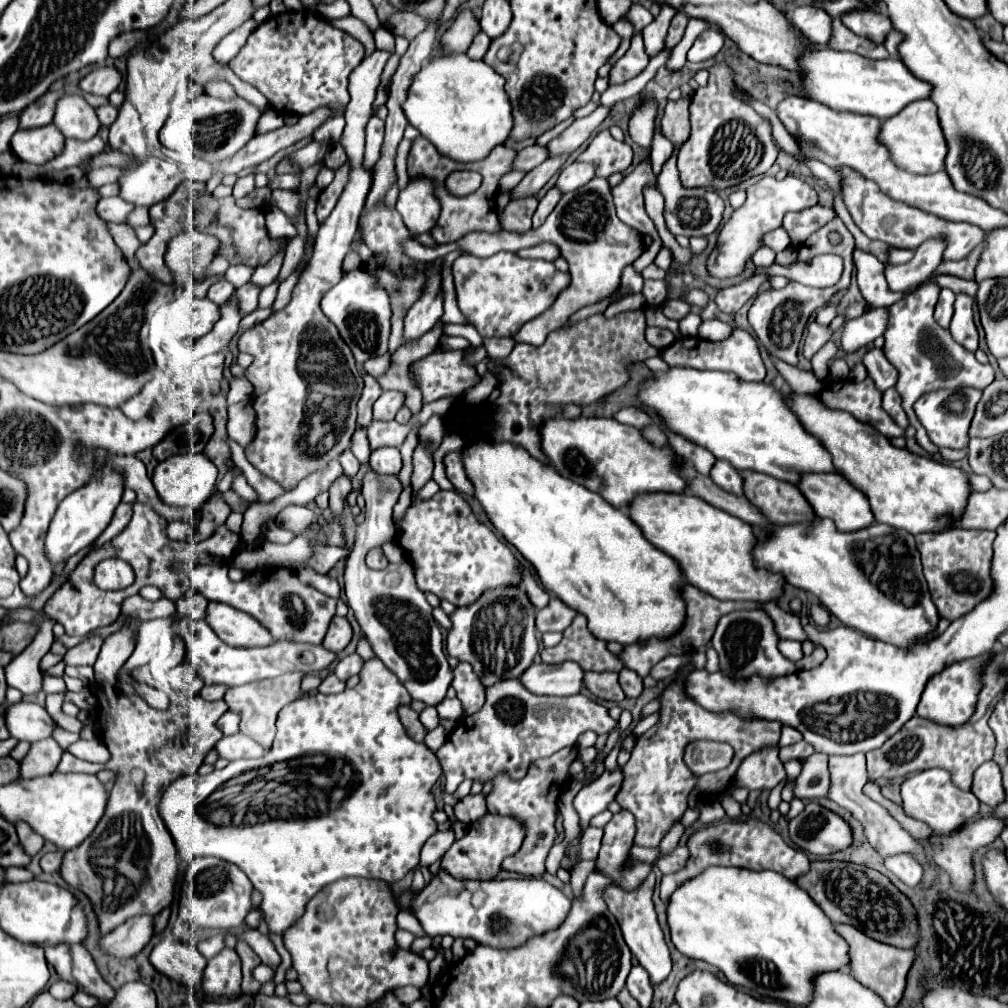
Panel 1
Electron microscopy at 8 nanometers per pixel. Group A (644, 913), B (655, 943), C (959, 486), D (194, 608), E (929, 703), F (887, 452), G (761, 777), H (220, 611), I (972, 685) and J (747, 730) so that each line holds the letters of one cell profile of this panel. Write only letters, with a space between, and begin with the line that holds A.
A B
C F
D
E I
G
H
J

